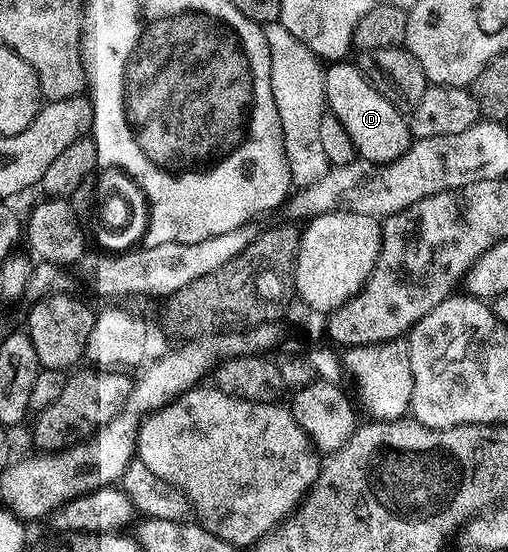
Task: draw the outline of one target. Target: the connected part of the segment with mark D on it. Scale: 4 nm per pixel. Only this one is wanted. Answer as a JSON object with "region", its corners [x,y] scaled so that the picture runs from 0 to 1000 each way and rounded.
{"region":[[[656,111],[638,123],[646,207],[657,208],[667,226],[683,234],[709,286],[724,295],[770,295],[795,279],[809,257],[799,210],[719,145],[701,112],[687,112]]]}

